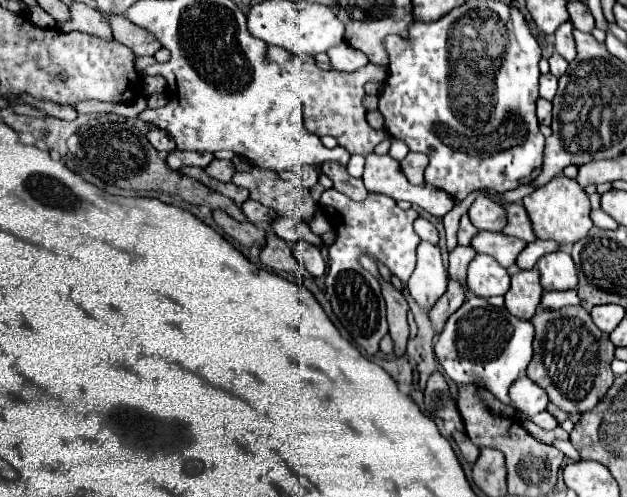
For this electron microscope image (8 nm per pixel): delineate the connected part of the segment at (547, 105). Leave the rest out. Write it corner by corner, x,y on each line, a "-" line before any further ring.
538,99
536,107
538,107
538,111
536,111
538,121
540,121
542,125
550,125
550,119
552,119
552,103
546,101
546,99

